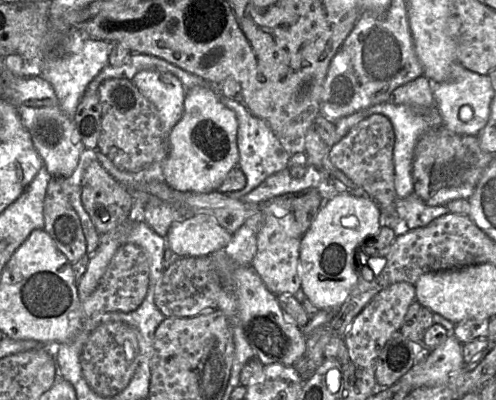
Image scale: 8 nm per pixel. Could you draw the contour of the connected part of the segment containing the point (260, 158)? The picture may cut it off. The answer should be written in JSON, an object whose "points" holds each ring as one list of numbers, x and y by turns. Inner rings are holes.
{"points":[[218,92,218,95,224,105,231,109,236,115,238,121,238,166,246,177,246,184,243,189,225,194,228,194,232,198,241,199,244,195,257,188,269,176,285,169,289,163,291,154,285,150,271,127,263,119,251,113,244,103,228,99,222,96,220,92]]}

